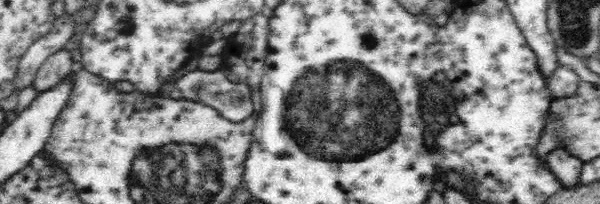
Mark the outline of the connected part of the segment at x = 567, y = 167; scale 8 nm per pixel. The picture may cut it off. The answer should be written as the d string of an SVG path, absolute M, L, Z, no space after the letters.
M560 144L554 146L546 155L548 166L560 180L564 187L571 188L577 183L577 177L580 173L580 166L583 161L580 157L572 154L566 146Z

